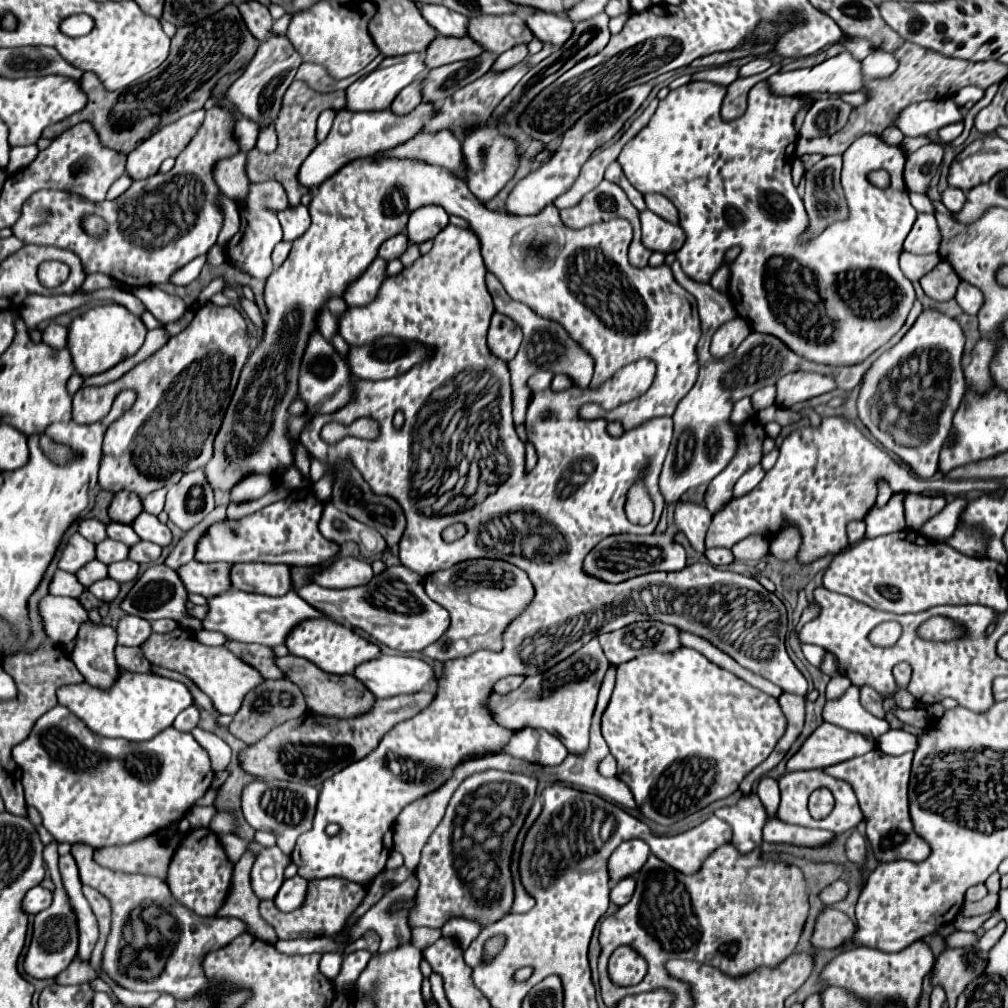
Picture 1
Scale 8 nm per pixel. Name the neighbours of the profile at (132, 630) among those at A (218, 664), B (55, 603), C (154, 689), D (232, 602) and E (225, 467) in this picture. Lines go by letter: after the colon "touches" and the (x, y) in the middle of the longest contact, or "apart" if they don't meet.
A: touches (147, 639)
B: apart
C: apart
D: apart
E: apart

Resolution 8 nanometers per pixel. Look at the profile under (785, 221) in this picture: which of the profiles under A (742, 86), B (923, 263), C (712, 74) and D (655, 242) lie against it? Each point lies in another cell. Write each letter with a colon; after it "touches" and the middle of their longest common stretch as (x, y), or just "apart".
A: touches (745, 107)
B: touches (900, 268)
C: touches (710, 81)
D: touches (684, 235)

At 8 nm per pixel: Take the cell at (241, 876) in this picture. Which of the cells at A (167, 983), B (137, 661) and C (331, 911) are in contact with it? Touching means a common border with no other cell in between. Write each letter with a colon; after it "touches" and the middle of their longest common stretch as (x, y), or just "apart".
A: touches (236, 917)
B: apart
C: touches (266, 922)

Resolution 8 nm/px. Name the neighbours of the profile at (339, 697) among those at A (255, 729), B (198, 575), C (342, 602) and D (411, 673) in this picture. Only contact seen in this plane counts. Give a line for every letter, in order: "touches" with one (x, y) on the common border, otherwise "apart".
A: touches (300, 689)
B: apart
C: apart
D: touches (365, 685)

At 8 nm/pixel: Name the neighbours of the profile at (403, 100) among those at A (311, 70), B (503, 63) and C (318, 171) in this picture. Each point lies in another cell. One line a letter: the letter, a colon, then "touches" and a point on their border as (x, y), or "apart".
A: apart
B: apart
C: touches (407, 113)

